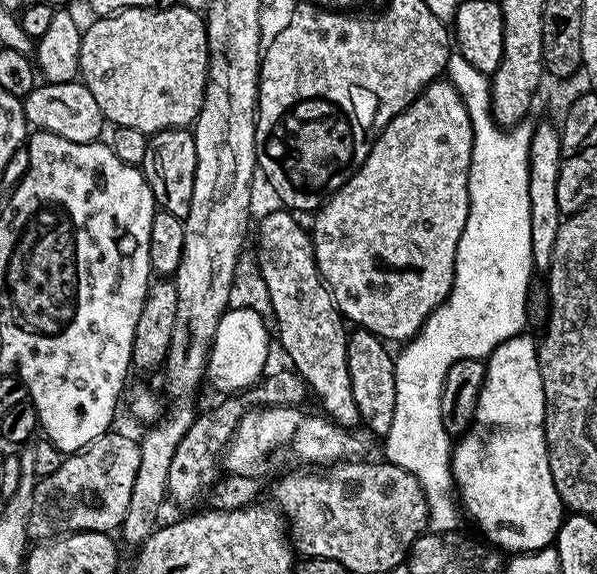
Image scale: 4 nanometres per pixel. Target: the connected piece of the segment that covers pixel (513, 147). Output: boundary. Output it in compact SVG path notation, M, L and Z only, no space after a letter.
M457 52L451 53L449 60L446 62L444 71L445 77L456 88L456 92L464 100L464 108L470 117L470 123L474 129L474 139L472 140L472 160L470 161L470 175L468 176L468 192L470 193L470 211L468 212L468 220L464 224L464 232L460 236L460 244L456 248L456 260L454 261L454 283L445 298L437 308L427 316L422 327L419 328L417 334L401 347L402 351L397 351L394 359L394 371L396 372L396 416L392 416L392 428L384 436L386 442L385 461L396 464L400 468L404 468L404 472L412 472L412 476L416 476L416 480L420 484L420 488L424 492L424 500L428 508L428 516L426 521L429 529L435 534L448 534L459 529L458 514L460 518L460 499L456 493L454 484L454 473L450 467L450 456L452 453L452 436L447 432L446 425L442 419L442 389L444 388L444 380L448 376L448 368L452 368L452 364L456 364L456 360L464 360L465 358L477 358L485 360L489 358L490 353L497 346L504 344L510 338L517 338L523 333L522 330L526 326L526 293L530 290L530 270L535 269L534 261L532 260L532 216L530 215L530 205L528 204L528 164L530 163L530 135L531 127L526 124L519 124L513 128L503 128L499 126L498 121L494 119L494 112L490 109L490 78L485 74L481 74L476 68L472 68L472 64L468 64L468 60L464 60L464 56Z

